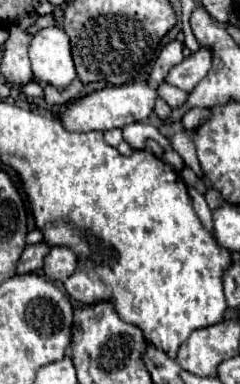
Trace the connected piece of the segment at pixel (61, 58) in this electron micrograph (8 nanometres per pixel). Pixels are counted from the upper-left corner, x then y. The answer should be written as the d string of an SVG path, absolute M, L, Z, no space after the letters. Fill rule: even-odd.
M62 27L40 29L30 43L32 73L40 83L66 89L76 79L70 41Z

